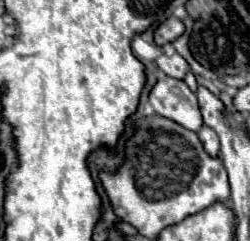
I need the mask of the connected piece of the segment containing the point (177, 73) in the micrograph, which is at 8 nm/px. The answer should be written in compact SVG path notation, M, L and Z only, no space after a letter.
M174 52L174 54L162 54L160 58L156 58L156 64L158 64L158 68L166 74L166 76L172 76L172 78L184 78L184 74L190 70L190 66L188 66L188 62L178 54L178 52Z

